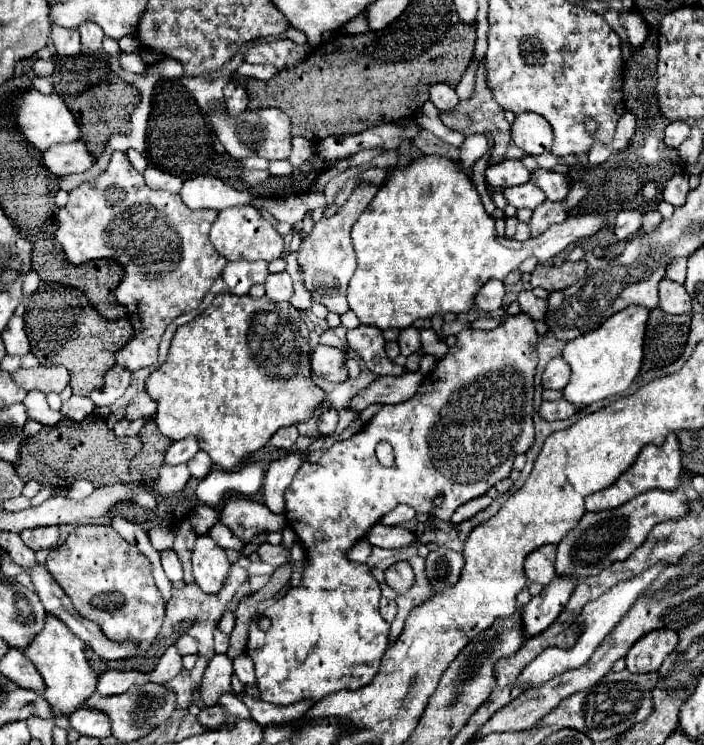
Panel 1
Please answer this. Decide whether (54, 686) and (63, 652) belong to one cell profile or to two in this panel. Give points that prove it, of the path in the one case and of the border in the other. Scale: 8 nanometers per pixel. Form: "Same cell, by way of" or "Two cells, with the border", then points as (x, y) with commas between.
Same cell, by way of (58, 669)

